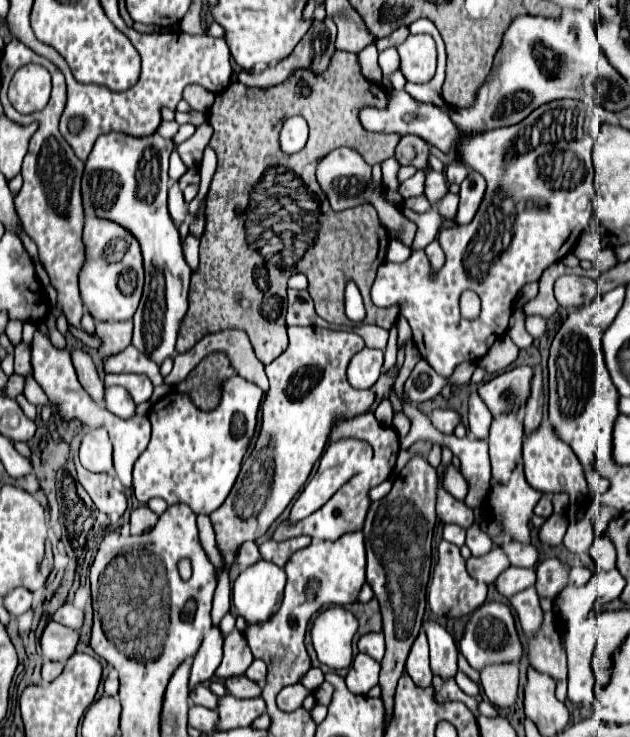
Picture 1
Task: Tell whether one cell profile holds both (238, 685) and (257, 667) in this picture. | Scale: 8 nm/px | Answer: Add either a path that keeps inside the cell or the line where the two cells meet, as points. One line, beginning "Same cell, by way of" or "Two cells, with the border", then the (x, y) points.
Two cells, with the border (245, 675), (247, 676), (247, 678), (249, 678), (249, 680), (254, 680), (257, 684), (263, 686)

